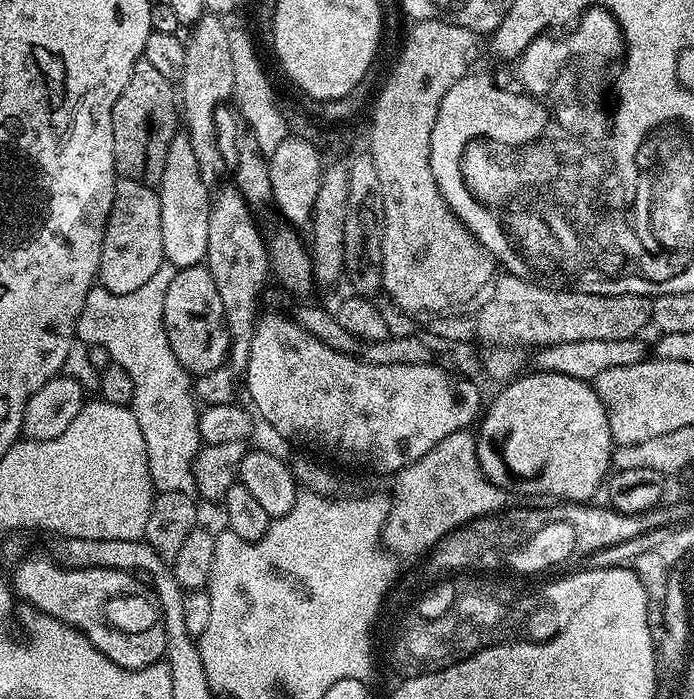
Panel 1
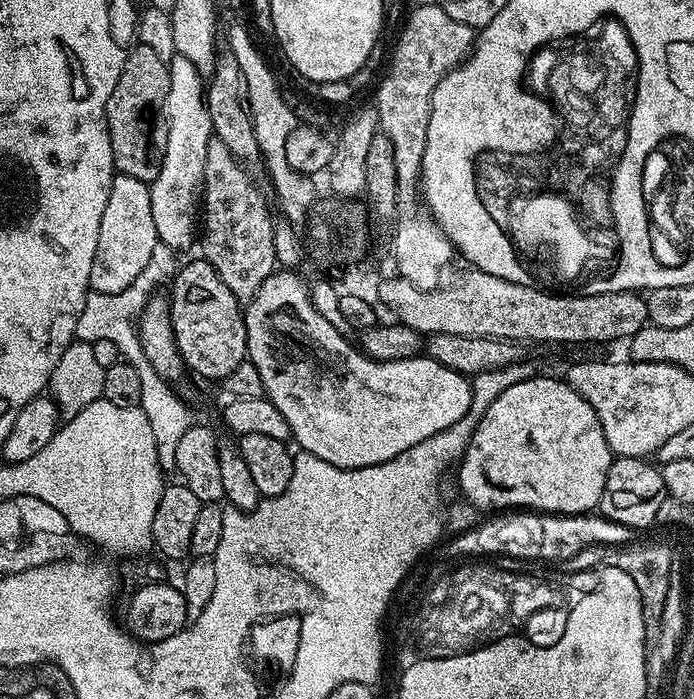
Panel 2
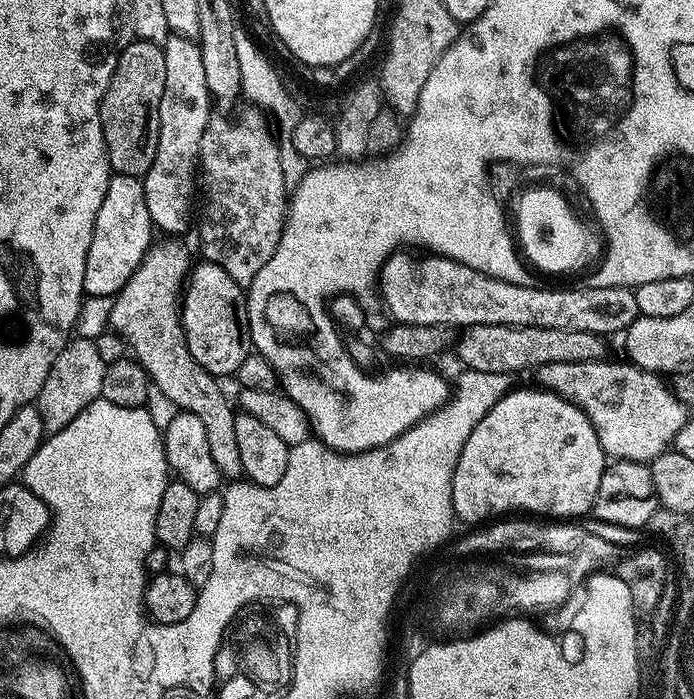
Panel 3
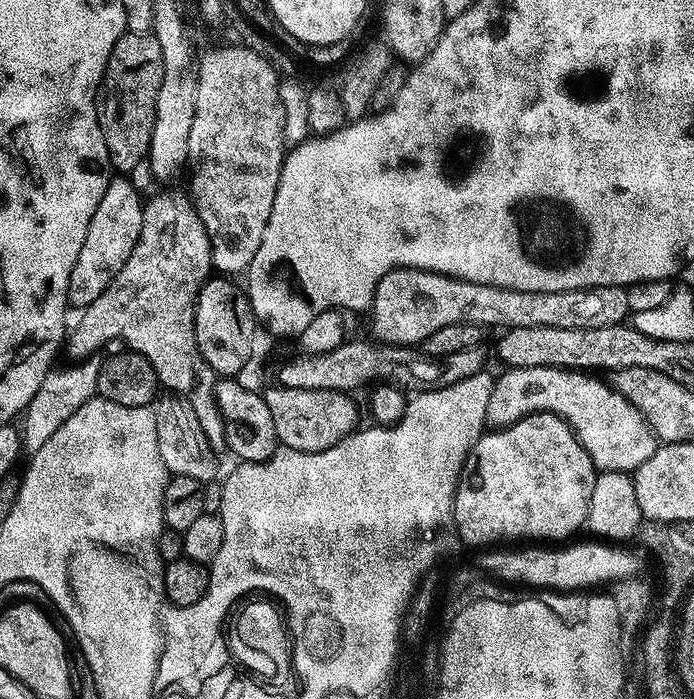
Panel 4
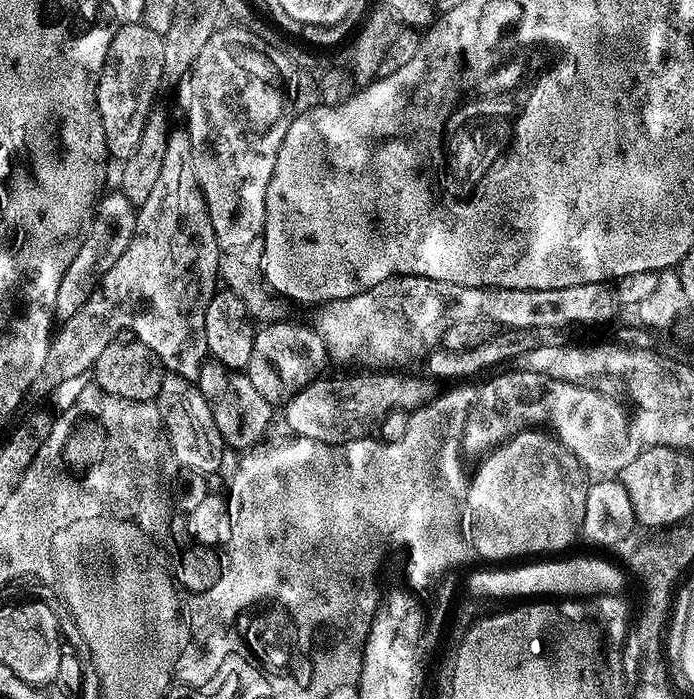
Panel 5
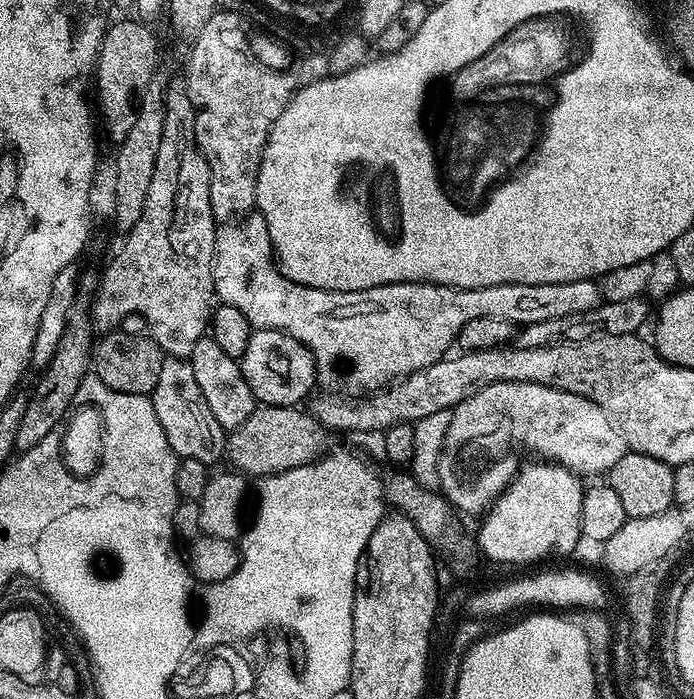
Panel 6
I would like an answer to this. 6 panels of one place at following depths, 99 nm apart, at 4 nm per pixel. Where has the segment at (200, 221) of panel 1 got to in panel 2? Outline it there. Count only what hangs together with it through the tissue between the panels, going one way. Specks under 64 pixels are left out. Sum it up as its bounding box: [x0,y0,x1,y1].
[150,55,214,250]

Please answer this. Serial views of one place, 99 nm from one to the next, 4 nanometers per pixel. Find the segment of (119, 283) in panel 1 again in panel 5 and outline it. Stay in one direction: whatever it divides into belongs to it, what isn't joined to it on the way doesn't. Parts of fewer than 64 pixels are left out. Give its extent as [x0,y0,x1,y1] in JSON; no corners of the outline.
[56,190,137,321]

